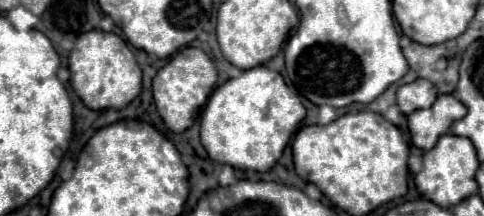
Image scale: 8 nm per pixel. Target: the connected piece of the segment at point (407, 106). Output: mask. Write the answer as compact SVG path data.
M416 79L416 81L412 81L408 85L402 85L398 89L398 107L404 115L408 115L416 109L432 107L436 97L438 97L438 91L430 81Z

